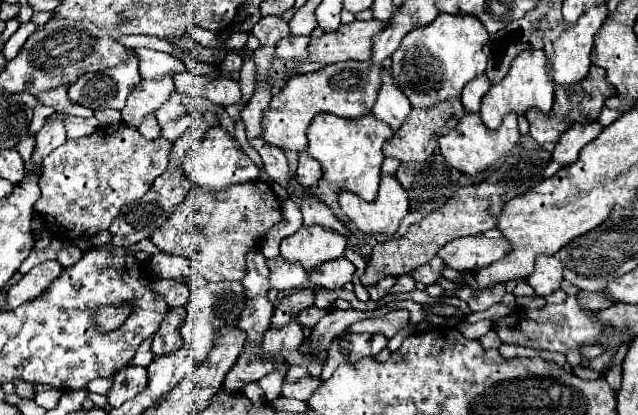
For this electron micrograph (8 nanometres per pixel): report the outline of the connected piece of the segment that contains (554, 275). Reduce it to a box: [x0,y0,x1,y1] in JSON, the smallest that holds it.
[526,256,562,296]

